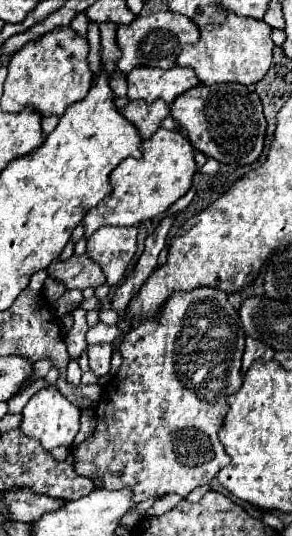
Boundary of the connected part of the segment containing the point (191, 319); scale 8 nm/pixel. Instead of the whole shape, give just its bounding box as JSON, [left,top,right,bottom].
[73,288,245,502]

